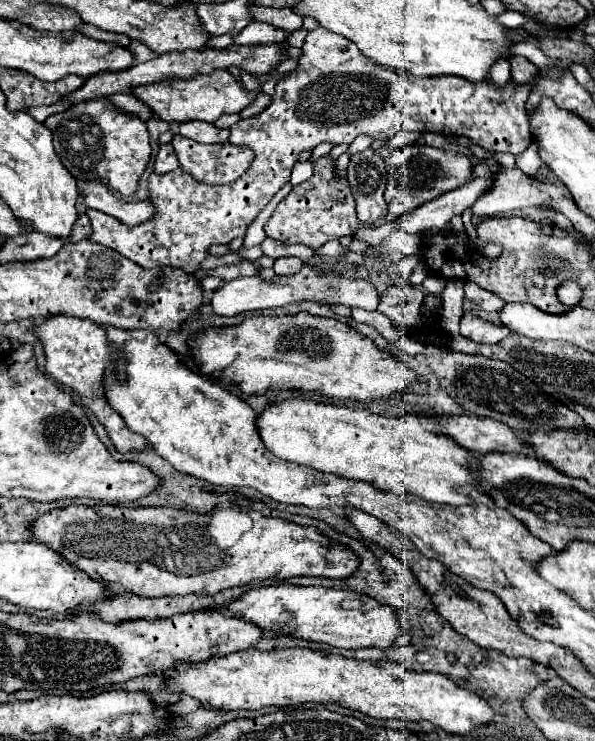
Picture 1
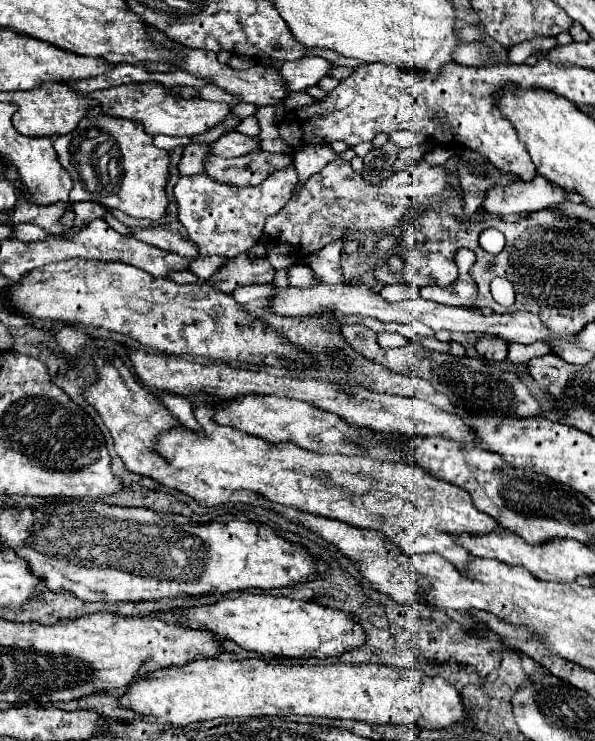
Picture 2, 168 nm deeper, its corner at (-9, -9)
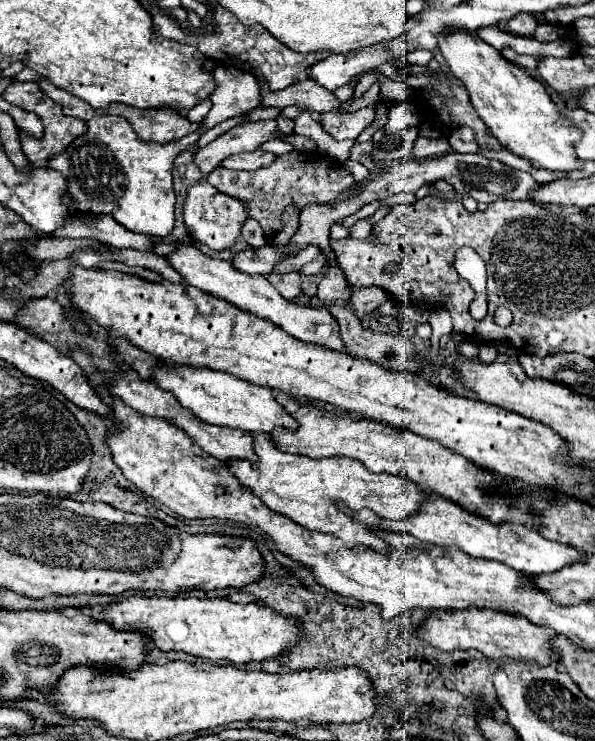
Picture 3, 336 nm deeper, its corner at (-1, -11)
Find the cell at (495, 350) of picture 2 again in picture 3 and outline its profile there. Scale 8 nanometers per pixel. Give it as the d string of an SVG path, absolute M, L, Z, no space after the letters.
M481 344L479 346L479 356L477 356L477 360L479 362L487 362L487 364L493 364L495 362L495 358L497 358L497 350L495 350L495 346L493 344Z

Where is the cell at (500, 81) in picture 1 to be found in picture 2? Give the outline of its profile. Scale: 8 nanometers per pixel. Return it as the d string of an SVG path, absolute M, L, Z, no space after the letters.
M533 38L533 40L527 40L527 42L523 42L523 44L515 44L515 46L511 48L511 52L509 52L509 58L511 58L511 62L515 62L515 64L523 64L523 62L527 60L527 56L535 54L535 50L539 50L539 48L551 50L553 46L559 46L555 38Z

